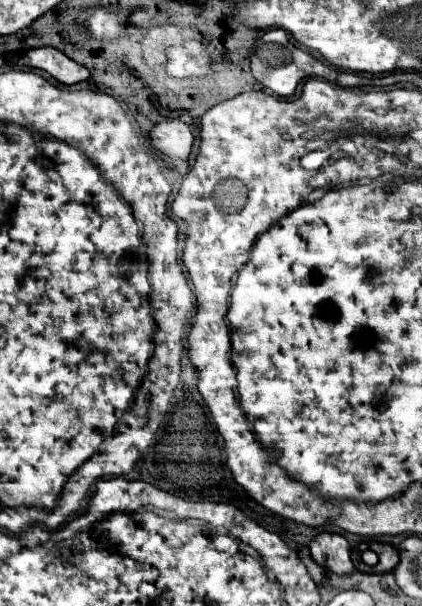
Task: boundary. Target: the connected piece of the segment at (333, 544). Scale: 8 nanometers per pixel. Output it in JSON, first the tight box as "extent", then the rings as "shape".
{"extent":[310,533,354,575],"shape":[[[320,533],[310,543],[310,555],[320,565],[336,575],[352,575],[354,565],[350,559],[350,545],[342,535]]]}

